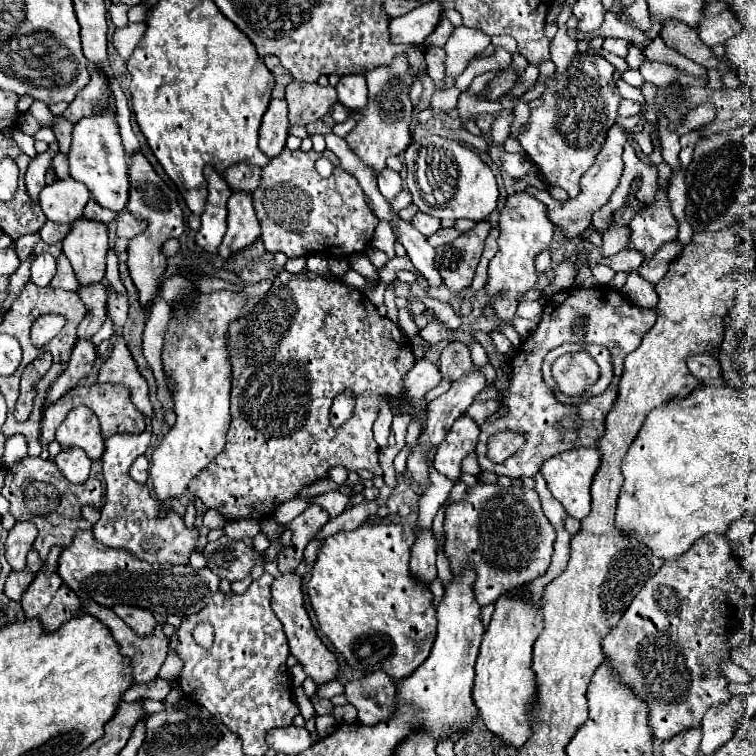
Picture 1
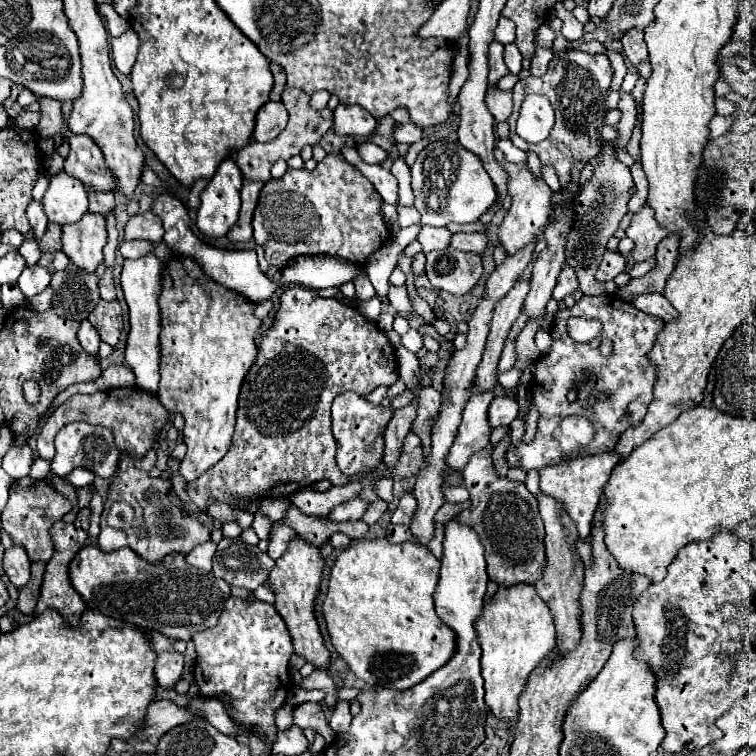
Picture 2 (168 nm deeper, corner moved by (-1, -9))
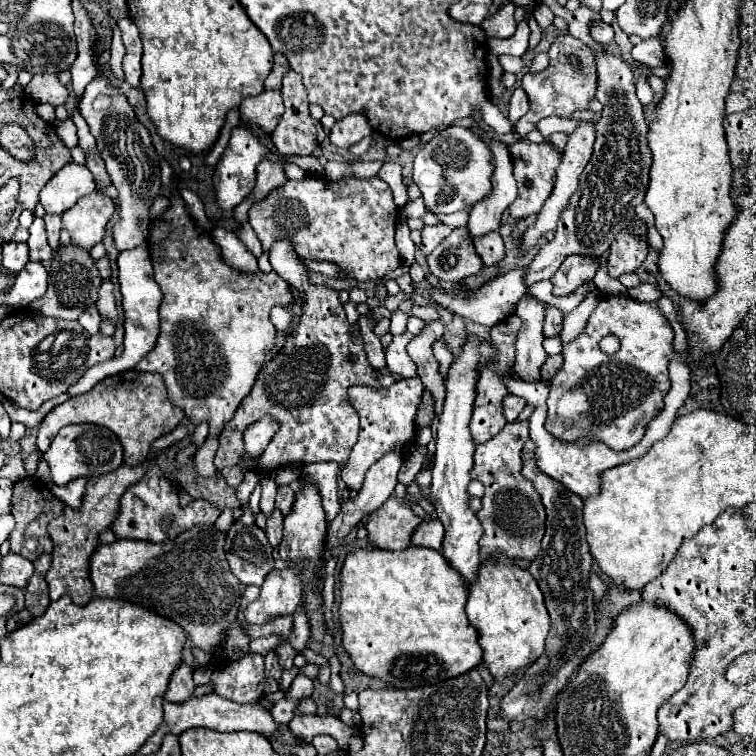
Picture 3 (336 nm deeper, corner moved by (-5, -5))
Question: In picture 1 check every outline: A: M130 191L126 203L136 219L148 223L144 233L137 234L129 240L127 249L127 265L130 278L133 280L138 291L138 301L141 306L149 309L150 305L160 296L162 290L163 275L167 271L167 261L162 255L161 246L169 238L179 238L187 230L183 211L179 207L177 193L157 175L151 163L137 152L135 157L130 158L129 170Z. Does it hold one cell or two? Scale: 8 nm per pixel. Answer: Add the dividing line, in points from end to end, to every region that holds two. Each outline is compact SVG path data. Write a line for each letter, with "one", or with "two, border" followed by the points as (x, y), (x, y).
A: one

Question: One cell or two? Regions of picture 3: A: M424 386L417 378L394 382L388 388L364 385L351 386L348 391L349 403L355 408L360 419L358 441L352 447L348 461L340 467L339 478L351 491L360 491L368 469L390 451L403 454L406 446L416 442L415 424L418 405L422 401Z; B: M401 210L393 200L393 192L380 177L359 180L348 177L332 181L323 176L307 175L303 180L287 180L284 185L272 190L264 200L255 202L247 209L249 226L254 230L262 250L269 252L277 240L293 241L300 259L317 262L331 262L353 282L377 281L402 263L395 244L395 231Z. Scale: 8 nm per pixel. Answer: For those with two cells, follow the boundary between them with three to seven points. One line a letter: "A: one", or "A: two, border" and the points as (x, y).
A: one
B: one

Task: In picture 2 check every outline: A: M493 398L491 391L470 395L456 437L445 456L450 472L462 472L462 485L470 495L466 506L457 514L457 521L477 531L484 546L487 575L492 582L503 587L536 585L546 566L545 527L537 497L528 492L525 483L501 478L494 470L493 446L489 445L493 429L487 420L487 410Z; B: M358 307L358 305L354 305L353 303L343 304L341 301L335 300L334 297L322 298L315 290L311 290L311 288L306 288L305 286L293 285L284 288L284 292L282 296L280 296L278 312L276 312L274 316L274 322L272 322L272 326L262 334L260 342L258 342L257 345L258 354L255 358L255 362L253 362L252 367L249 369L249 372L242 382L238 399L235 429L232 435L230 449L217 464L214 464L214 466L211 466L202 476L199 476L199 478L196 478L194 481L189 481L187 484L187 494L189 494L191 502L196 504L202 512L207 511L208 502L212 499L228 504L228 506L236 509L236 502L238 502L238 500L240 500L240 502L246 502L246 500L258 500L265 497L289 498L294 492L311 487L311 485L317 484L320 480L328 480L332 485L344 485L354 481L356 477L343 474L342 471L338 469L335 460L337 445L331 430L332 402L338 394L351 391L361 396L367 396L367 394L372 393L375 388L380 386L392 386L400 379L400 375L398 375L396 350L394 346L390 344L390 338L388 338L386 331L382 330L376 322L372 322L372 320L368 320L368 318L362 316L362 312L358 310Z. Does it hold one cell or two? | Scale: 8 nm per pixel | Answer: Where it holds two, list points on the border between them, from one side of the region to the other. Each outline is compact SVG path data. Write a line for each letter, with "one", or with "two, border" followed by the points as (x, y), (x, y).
A: two, border (489, 445), (476, 451), (468, 459), (461, 471)
B: one

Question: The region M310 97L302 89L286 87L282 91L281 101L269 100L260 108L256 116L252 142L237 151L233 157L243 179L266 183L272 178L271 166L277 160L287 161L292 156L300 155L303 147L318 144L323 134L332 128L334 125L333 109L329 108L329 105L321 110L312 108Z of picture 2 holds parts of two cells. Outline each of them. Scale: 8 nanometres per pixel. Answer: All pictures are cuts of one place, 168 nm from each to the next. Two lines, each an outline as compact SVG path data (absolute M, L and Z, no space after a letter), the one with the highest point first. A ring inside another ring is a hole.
M286 87L282 91L281 102L288 112L288 125L280 134L268 143L256 142L254 139L246 147L235 153L233 160L238 165L242 178L252 180L253 182L266 183L272 178L271 166L277 160L287 161L292 156L300 155L300 151L306 145L314 146L323 138L323 134L334 125L333 109L326 108L316 110L310 105L310 97L302 89L295 87Z
M281 101L266 102L256 116L252 137L256 142L268 143L274 140L288 125L288 112Z

